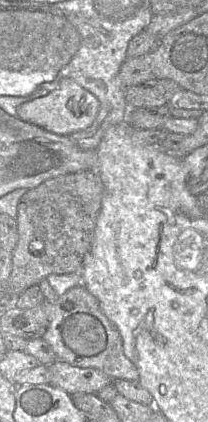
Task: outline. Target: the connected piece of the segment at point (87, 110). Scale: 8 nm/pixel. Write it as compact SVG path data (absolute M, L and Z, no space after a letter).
M64 78L59 81L58 87L47 95L21 103L17 108L17 117L52 133L70 135L90 127L99 109L100 102L92 93L72 79Z

